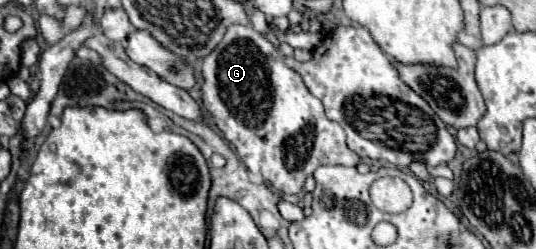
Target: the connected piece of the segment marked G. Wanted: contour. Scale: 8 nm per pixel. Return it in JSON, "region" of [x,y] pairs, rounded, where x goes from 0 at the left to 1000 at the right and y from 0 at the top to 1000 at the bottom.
{"region":[[[446,96],[427,104],[409,185],[379,249],[379,321],[379,434],[397,458],[420,562],[431,570],[465,691],[487,699],[524,779],[562,779],[569,715],[599,659],[666,667],[670,627],[647,594],[636,506],[606,466],[603,418],[573,361],[565,313],[532,257],[521,201],[479,120]]]}

